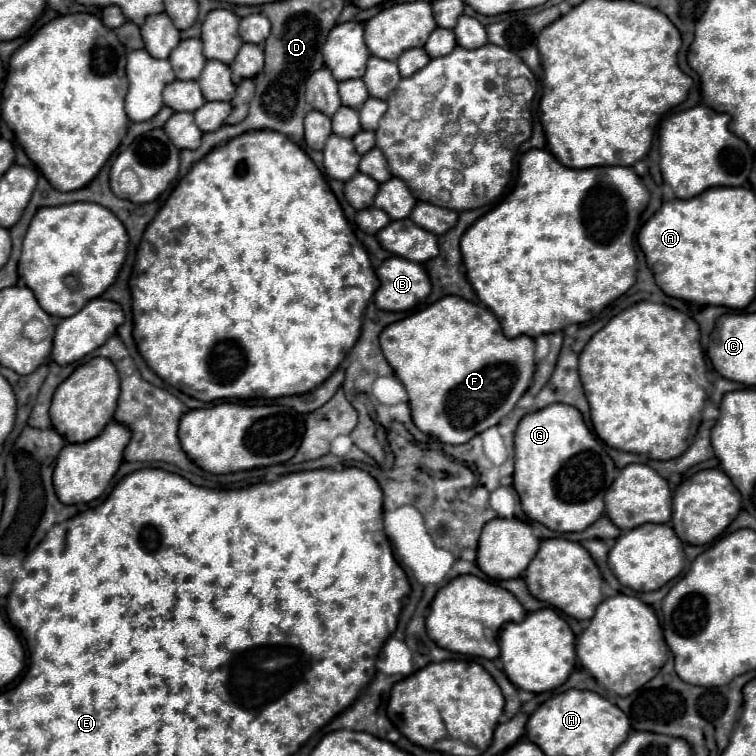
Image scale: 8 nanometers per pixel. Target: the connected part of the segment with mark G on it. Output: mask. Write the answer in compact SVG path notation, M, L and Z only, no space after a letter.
M553 403L535 413L527 413L519 421L515 431L513 487L529 519L559 533L583 531L603 515L603 495L613 483L615 473L613 459L575 407Z

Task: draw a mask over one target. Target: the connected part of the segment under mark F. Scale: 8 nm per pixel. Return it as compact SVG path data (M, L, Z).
M447 295L423 311L387 325L379 335L379 343L387 363L407 389L411 415L419 431L449 445L467 443L471 437L497 425L527 391L535 371L535 343L531 337L519 335L507 339L499 321L487 307L455 295Z

